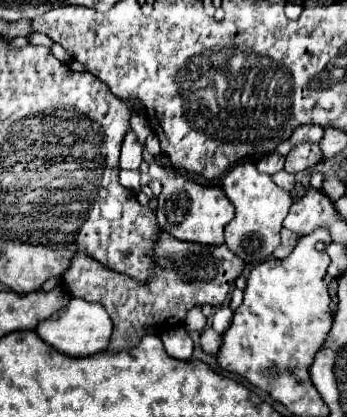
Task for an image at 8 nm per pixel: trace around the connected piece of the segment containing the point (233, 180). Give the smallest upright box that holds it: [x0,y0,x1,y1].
[220,161,292,265]

